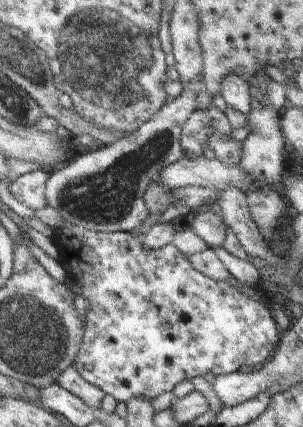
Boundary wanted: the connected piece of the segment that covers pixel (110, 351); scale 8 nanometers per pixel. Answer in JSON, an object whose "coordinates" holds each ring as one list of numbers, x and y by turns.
{"coordinates":[[62,221,62,224,58,227,50,226,49,228,50,232,52,232,50,239,57,246,60,259,67,267,68,279,81,289,81,296,88,302,85,336,75,367,88,382,103,389,106,394,113,396,116,401,127,403,132,402,134,398,142,398,142,400,150,402,156,396,160,396,162,392,172,392,180,382,184,382,184,379,192,380,192,378,204,376,208,372,212,372,216,376,222,376,238,372,244,366,250,366,250,368,256,370,260,365,272,358,274,350,280,344,281,337,278,324,273,311,266,307,266,304,256,302,254,298,246,296,240,288,236,288,236,286,232,286,228,282,216,282,212,278,208,278,208,276,196,270,188,260,188,255,180,252,173,243,162,248,156,248,156,250,148,250,148,248,144,248,144,238,146,238,147,232,137,233,136,235,130,231,99,233,86,230,67,221]]}

